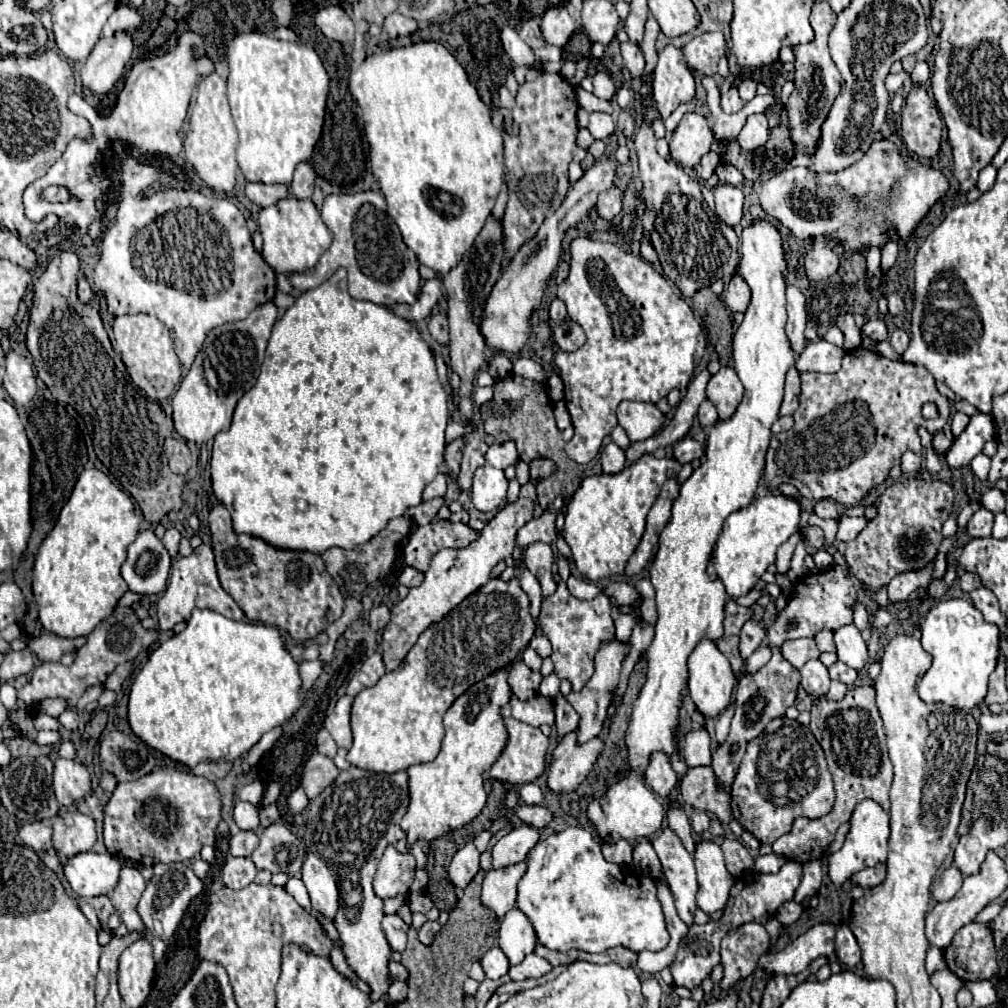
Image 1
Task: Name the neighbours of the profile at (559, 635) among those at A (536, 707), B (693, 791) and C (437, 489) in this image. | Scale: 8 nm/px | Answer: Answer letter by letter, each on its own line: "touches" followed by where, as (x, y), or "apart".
A: apart
B: apart
C: apart

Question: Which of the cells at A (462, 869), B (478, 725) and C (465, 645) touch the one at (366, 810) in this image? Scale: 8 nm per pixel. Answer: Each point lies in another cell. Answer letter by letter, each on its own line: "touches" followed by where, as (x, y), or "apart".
A: apart
B: touches (408, 805)
C: touches (376, 772)

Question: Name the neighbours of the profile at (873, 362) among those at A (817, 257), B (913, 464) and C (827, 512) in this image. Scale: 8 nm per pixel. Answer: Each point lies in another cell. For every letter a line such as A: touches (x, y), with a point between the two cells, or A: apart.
A: apart
B: touches (908, 450)
C: touches (831, 498)

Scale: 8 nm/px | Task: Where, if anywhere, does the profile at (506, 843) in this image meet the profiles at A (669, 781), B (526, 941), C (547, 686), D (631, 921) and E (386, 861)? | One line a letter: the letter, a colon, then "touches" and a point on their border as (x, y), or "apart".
A: apart
B: apart
C: apart
D: touches (530, 849)
E: apart

